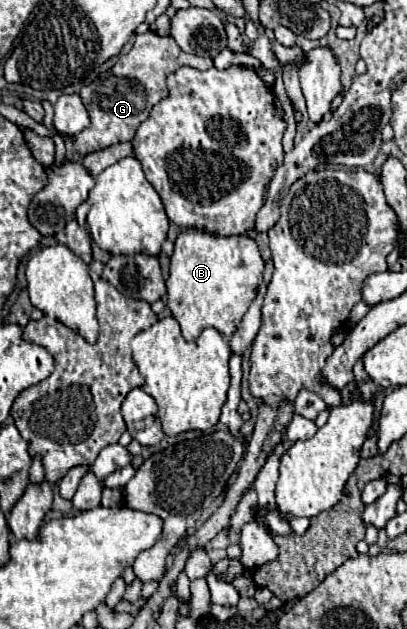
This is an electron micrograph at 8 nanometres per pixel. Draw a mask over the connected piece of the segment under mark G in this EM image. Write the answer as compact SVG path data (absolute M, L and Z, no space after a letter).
M152 30L146 34L138 34L134 46L128 54L120 56L120 60L104 74L98 76L92 84L80 90L80 98L90 114L90 128L82 130L74 136L74 148L86 156L90 152L108 148L118 142L130 142L138 130L138 126L150 116L150 110L156 102L166 98L166 76L168 72L176 72L180 66L192 66L196 70L212 68L210 58L200 58L194 54L186 54L178 48L174 38L160 36Z

